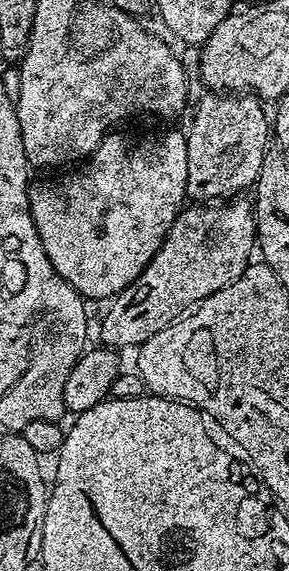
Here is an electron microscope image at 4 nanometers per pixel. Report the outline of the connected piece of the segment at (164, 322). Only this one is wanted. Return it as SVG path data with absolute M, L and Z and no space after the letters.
M235 197L230 201L220 202L220 207L215 205L201 205L205 207L184 206L182 211L168 229L163 243L156 251L156 255L145 265L143 272L136 277L135 282L128 285L122 292L110 300L111 308L103 319L103 328L99 335L102 346L112 349L119 347L138 348L149 337L161 333L170 323L175 322L184 313L190 312L192 308L208 299L217 289L229 285L239 274L249 266L249 260L253 255L253 248L257 243L255 233L255 216L250 202L247 203Z

